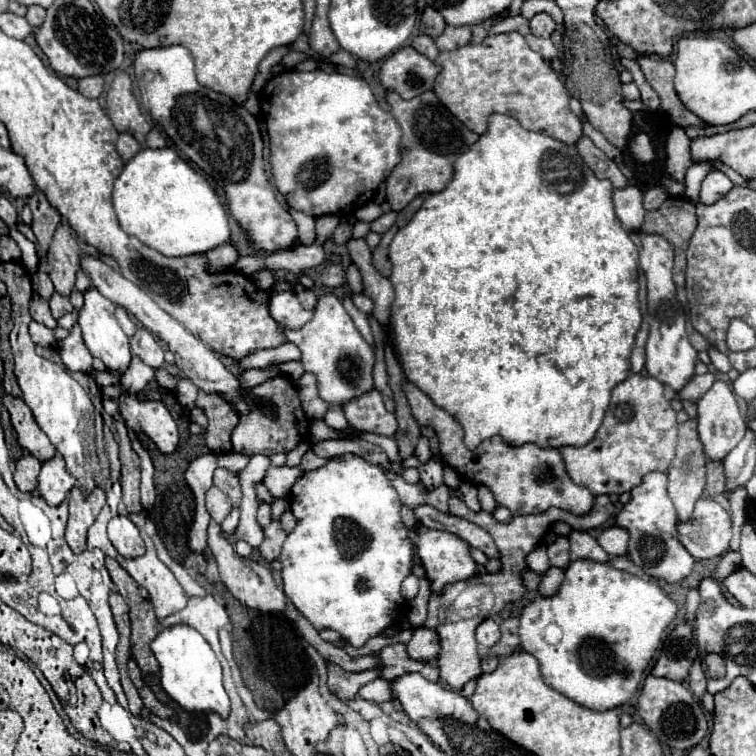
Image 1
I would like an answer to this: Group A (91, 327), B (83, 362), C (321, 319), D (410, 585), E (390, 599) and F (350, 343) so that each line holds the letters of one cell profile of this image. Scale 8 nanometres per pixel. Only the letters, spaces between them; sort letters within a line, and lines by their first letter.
A
B
C F
D
E

